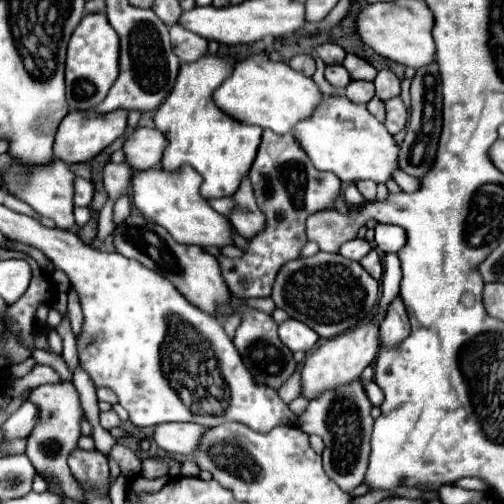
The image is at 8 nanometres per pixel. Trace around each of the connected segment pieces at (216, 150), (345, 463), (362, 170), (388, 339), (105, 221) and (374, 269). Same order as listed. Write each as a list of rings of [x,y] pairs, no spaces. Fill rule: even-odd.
[[[204,56],[192,64],[182,64],[170,96],[154,114],[154,126],[168,138],[162,168],[166,172],[178,172],[186,164],[192,166],[204,178],[202,196],[206,200],[236,192],[240,180],[252,166],[262,136],[262,128],[238,124],[212,104],[212,92],[220,86],[224,76],[228,76],[232,62],[232,58]]]
[[[362,380],[352,382],[350,386],[340,386],[332,392],[324,392],[320,398],[308,404],[308,410],[296,420],[296,426],[306,434],[318,434],[326,448],[322,452],[326,474],[344,490],[352,492],[362,484],[368,458],[370,458],[370,434],[372,434],[372,404],[364,392]]]
[[[336,88],[332,96],[322,96],[316,112],[312,112],[308,120],[300,120],[292,134],[318,170],[330,170],[342,182],[386,182],[398,168],[398,144],[392,134],[388,134],[384,124],[380,124],[366,106],[348,100],[342,88]]]
[[[396,296],[386,312],[386,318],[380,324],[380,336],[382,336],[382,346],[396,346],[400,344],[406,336],[410,334],[410,322],[406,308],[402,304],[402,298]]]
[[[106,200],[104,202],[104,206],[102,206],[102,210],[100,210],[100,218],[98,218],[98,238],[106,238],[108,234],[112,234],[114,232],[114,212],[112,212],[112,208],[114,208],[114,200]]]
[[[370,250],[368,256],[364,256],[364,258],[360,260],[360,264],[362,264],[362,268],[368,270],[376,280],[380,280],[380,276],[382,276],[382,262],[380,262],[380,256],[378,256],[376,250]]]

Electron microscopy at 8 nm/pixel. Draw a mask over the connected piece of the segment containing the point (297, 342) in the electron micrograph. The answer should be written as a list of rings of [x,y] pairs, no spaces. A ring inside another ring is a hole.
[[[292,318],[286,320],[284,324],[280,324],[278,334],[280,334],[280,340],[292,352],[298,352],[298,350],[310,352],[318,344],[318,340],[320,340],[320,336],[312,328],[308,328],[306,324],[302,324],[298,320],[292,320]]]

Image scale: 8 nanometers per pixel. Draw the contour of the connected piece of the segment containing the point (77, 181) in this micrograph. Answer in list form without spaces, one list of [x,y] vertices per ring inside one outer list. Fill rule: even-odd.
[[[76,176],[74,178],[74,204],[76,206],[88,206],[92,202],[92,196],[94,196],[92,180]]]

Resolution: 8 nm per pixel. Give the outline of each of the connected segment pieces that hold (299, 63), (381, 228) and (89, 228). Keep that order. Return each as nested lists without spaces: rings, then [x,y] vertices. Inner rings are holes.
[[[298,54],[298,56],[294,56],[294,58],[290,60],[290,68],[298,70],[298,72],[302,72],[302,74],[306,74],[306,76],[312,76],[314,70],[316,70],[316,64],[314,64],[312,56],[308,56],[308,54]]]
[[[376,224],[376,246],[382,252],[398,252],[406,244],[406,232],[394,224]]]
[[[90,220],[86,226],[82,226],[82,228],[78,230],[78,236],[80,236],[82,242],[90,244],[90,242],[94,240],[94,236],[96,236],[96,220]]]

